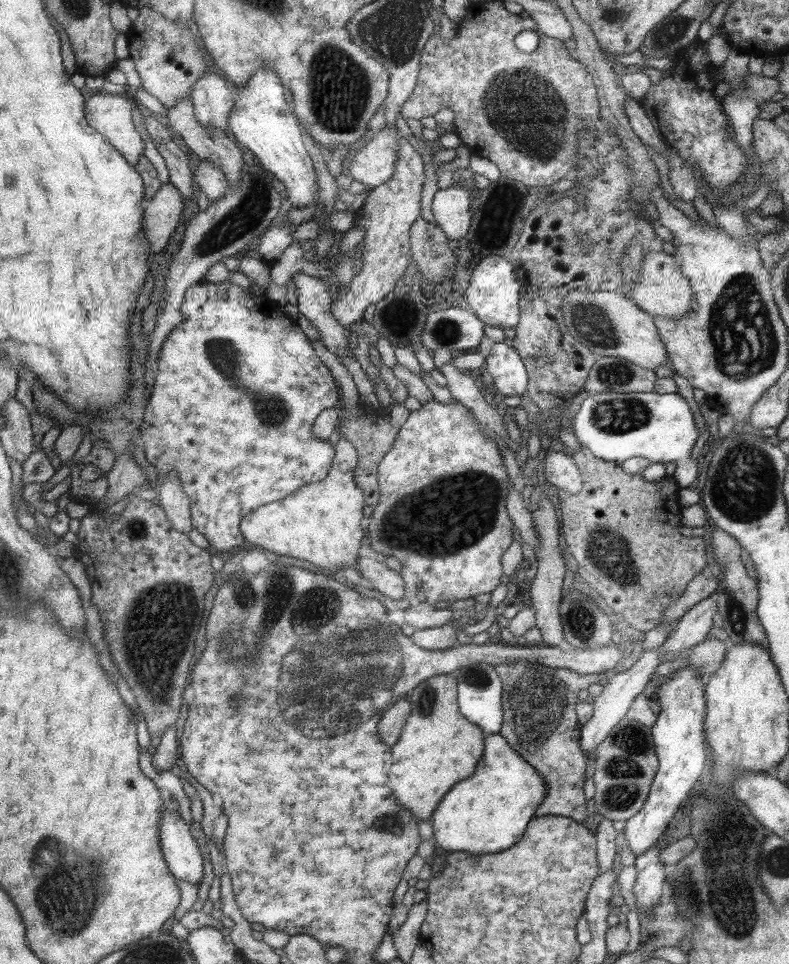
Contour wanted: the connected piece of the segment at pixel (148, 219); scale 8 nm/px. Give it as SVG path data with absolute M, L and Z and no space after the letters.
M171 182L160 184L159 189L143 209L143 232L149 242L149 250L163 250L171 232L175 230L181 214L181 198Z

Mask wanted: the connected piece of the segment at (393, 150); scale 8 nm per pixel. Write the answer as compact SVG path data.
M382 128L357 151L345 165L352 180L373 189L391 178L395 172L395 161L399 159L399 142L395 131L398 131L397 128Z

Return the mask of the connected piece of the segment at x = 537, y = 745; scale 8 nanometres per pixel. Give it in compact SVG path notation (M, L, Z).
M517 661L494 666L503 676L503 732L499 731L515 753L519 753L542 776L547 792L534 817L570 817L591 831L597 824L585 823L585 796L582 790L585 760L579 749L579 724L575 718L577 692L595 683L602 673L583 675L567 668L551 668L533 662Z

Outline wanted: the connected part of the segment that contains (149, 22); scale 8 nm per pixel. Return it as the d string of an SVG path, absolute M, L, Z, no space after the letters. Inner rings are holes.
M153 8L138 9L137 18L129 25L126 32L128 39L128 59L134 63L141 80L141 88L159 100L165 107L175 105L177 99L190 99L191 87L203 77L209 65L187 26L167 20L162 13Z

